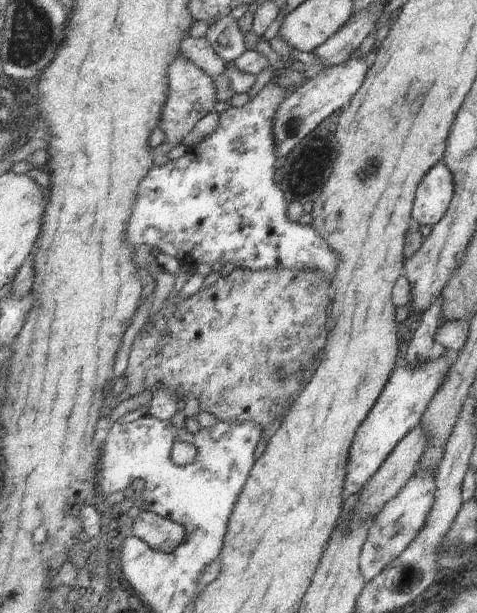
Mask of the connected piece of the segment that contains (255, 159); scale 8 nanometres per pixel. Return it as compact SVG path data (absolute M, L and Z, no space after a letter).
M274 77L254 99L241 108L221 108L218 129L204 141L191 147L186 155L167 164L158 164L139 187L139 201L130 227L131 242L136 247L150 245L158 252L176 257L183 264L238 263L238 268L253 270L278 268L322 268L333 281L340 265L337 254L323 235L312 225L301 225L289 218L287 194L274 179L278 165L275 142L275 117L279 107L289 97Z

